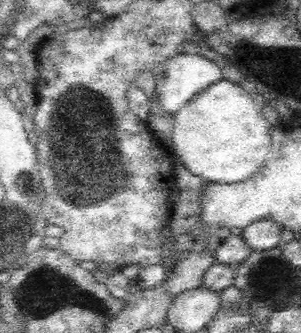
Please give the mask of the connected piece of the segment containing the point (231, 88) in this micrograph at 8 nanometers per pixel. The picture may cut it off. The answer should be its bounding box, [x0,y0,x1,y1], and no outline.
[168,80,271,184]

